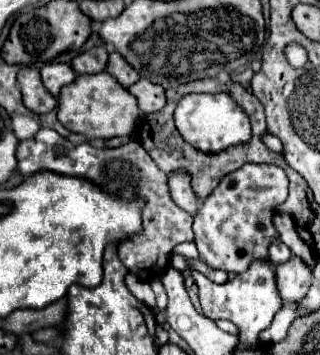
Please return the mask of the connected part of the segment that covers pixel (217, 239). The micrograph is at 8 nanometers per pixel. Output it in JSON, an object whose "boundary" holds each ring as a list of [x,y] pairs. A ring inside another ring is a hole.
{"boundary":[[[242,165],[228,173],[194,217],[194,243],[200,257],[212,269],[242,273],[252,261],[268,259],[268,245],[280,237],[274,227],[276,207],[286,201],[288,177],[278,165]]]}

